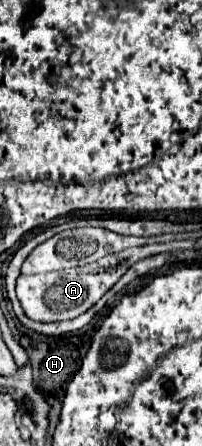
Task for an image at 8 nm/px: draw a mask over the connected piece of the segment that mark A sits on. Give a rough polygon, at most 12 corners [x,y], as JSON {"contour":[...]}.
{"contour":[[181,242],[107,254],[87,266],[21,274],[27,318],[59,322],[89,310],[135,262]]}

